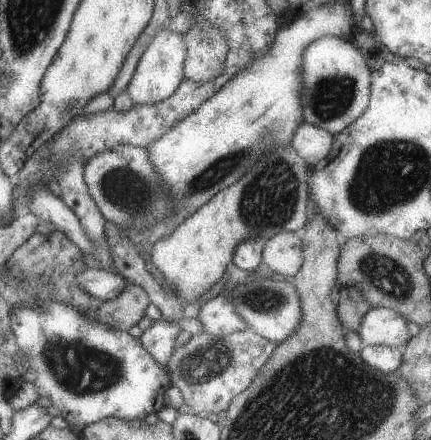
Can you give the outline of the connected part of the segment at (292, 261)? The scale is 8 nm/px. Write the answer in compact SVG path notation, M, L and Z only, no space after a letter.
M278 232L263 248L263 263L275 278L291 279L303 265L303 240L299 232Z

